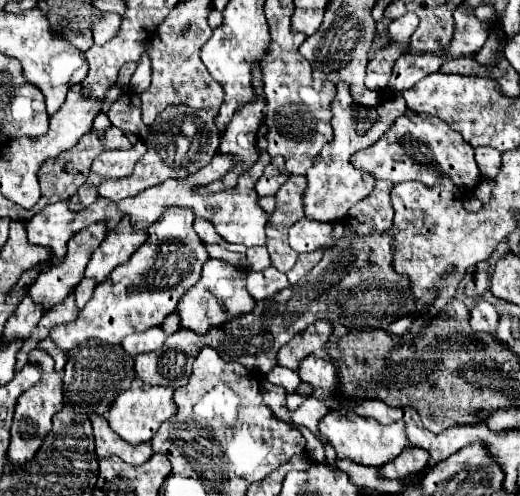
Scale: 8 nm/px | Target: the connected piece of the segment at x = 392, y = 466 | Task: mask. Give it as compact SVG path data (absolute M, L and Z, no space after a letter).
M420 447L404 449L394 461L380 467L380 475L388 479L406 479L408 475L422 471L426 467L426 461L428 461L428 451Z

